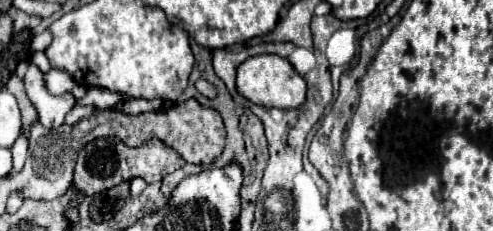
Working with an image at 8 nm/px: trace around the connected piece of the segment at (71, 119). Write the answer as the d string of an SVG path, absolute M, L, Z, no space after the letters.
M77 105L77 107L73 107L73 109L69 111L65 123L67 123L67 125L75 125L79 119L91 115L93 111L95 111L95 107L91 107L91 105Z

